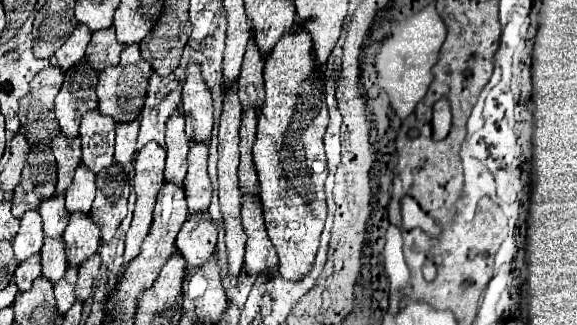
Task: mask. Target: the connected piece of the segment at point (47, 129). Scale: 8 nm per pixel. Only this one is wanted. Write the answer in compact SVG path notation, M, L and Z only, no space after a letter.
M49 66L31 80L31 90L21 100L19 120L31 148L51 150L51 140L61 134L53 114L53 98L61 84L63 72L57 66Z

